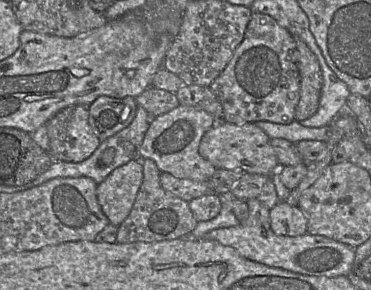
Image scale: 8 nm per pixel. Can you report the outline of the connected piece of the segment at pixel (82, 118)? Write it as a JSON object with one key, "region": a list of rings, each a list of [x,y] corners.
{"region":[[[86,104],[60,110],[47,122],[46,129],[49,153],[54,161],[82,162],[101,143],[89,124],[89,106]]]}

